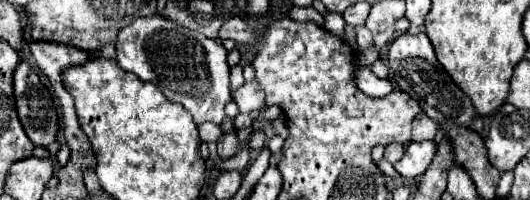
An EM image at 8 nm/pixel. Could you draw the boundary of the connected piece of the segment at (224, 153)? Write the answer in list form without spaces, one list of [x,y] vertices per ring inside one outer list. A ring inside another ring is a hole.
[[[226,133],[218,141],[218,157],[220,159],[230,159],[232,155],[238,153],[238,139],[236,133]]]

